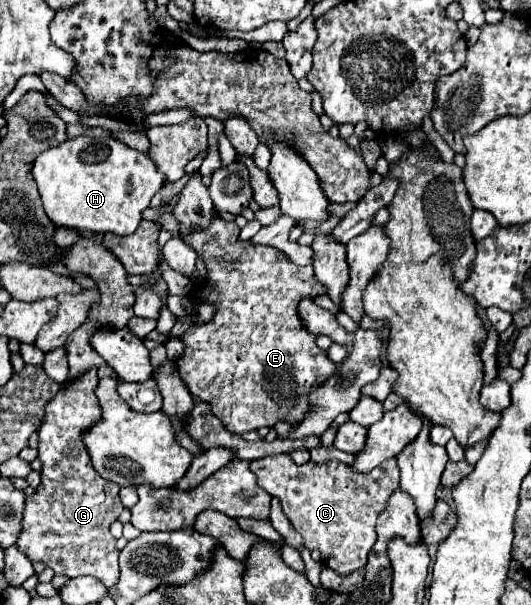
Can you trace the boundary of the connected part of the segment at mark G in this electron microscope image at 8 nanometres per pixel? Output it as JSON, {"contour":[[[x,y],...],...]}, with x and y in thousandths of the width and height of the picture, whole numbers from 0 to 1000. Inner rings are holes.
{"contour":[[[171,608],[119,631],[104,658],[85,671],[81,701],[70,711],[70,744],[81,767],[77,800],[47,830],[43,876],[32,902],[58,929],[85,929],[104,949],[130,955],[168,949],[209,972],[224,959],[224,909],[217,906],[217,889],[205,883],[205,869],[232,846],[232,833],[224,826],[224,803],[179,783],[153,731],[156,714],[186,694],[186,664],[179,661],[183,631],[183,608]]]}

